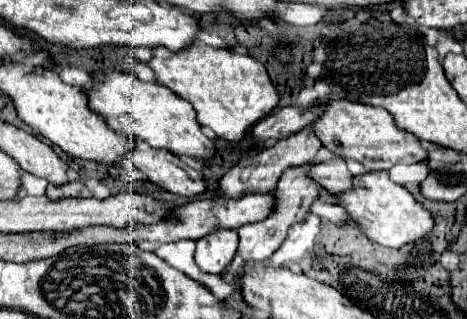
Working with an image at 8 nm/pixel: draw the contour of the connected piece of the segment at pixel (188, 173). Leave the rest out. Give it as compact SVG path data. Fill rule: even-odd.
M136 140L134 152L122 156L122 164L136 166L150 182L180 196L198 196L206 188L198 170L188 166L170 150L152 148L144 140Z

